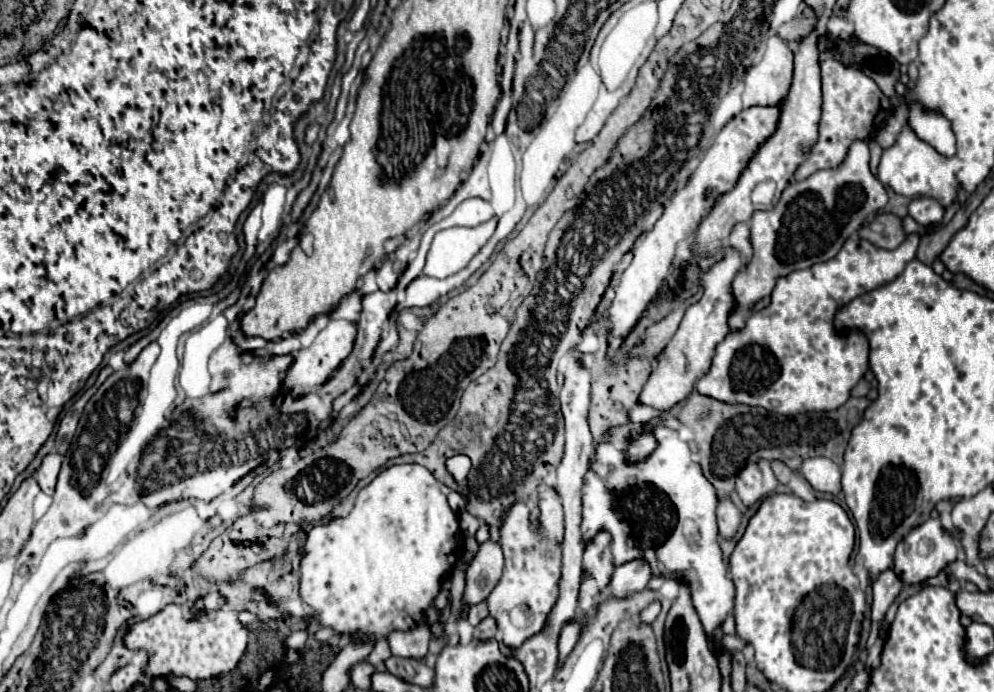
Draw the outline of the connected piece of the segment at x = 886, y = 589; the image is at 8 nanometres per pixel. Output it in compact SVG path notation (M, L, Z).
M886 569L876 577L876 581L874 581L874 601L872 601L872 631L870 631L866 642L867 649L872 647L878 639L884 613L892 605L896 595L902 591L902 587L904 587L904 583L894 569Z

